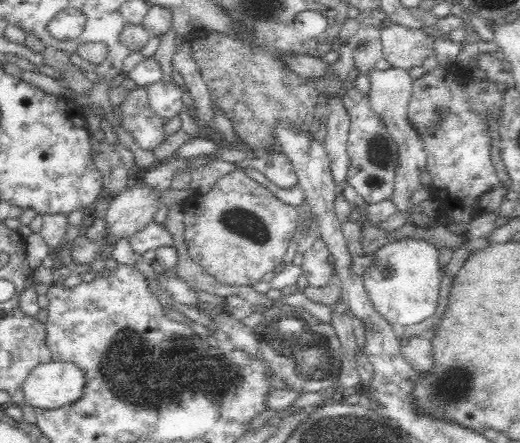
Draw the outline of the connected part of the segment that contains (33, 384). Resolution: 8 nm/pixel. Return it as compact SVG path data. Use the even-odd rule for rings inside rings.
M52 360L32 369L24 384L24 404L57 409L78 401L86 387L86 372L79 363Z

